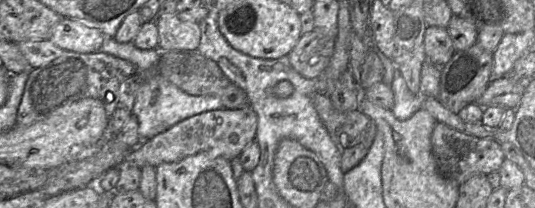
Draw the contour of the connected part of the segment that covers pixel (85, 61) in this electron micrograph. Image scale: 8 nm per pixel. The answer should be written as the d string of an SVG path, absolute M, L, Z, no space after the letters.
M64 50L46 66L30 70L18 107L16 124L31 125L46 118L60 106L87 97L103 101L110 119L119 101L120 85L136 72L137 67L130 61L107 53L77 53Z

